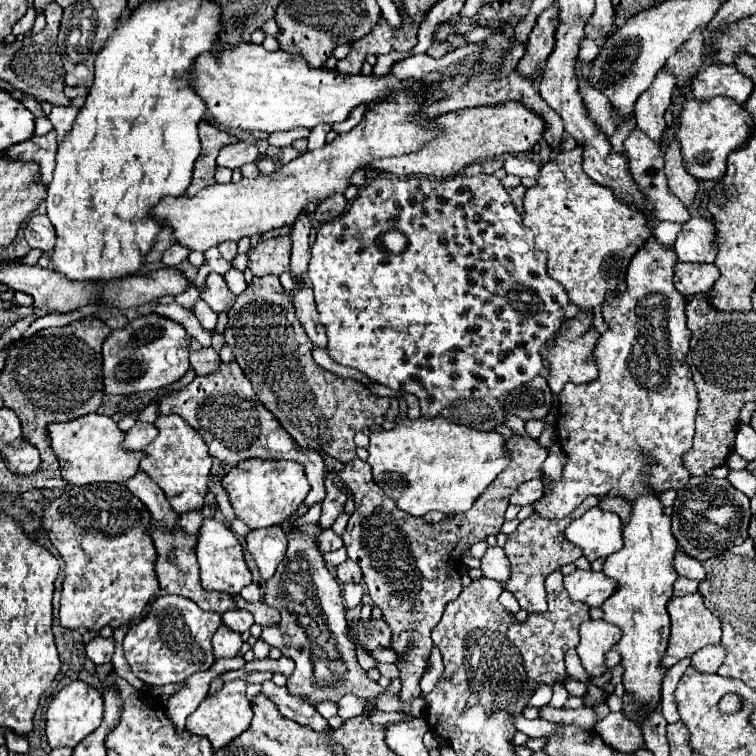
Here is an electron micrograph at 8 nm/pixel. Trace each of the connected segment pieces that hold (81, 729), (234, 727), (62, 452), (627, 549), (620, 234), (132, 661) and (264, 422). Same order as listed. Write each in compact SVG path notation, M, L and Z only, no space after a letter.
M74 680L70 684L66 684L50 702L48 712L46 712L46 738L50 748L60 748L60 746L70 746L74 748L84 736L88 736L90 732L94 732L100 722L102 722L102 694L82 682L82 680Z
M232 680L226 682L214 696L206 696L200 706L188 716L186 728L192 734L206 736L214 748L224 748L228 746L244 728L248 728L252 720L252 706L246 700L246 682L244 680Z
M86 414L82 418L70 422L54 422L48 426L52 448L58 454L62 476L74 484L84 486L92 482L118 482L124 484L138 472L138 464L144 452L128 452L122 442L126 432L118 428L118 424L106 414Z
M654 494L640 496L632 502L632 516L630 522L622 528L622 536L622 550L610 554L602 570L618 584L616 592L602 604L602 620L616 624L622 630L622 636L616 642L614 650L622 658L622 684L632 702L638 704L638 718L642 722L644 718L648 718L648 714L660 708L662 680L668 672L666 668L662 668L660 660L670 638L670 618L666 612L666 604L672 598L672 584L678 578L676 570L672 568L672 556L678 548L678 542L670 532L670 518L664 514L664 508Z
M578 144L568 152L560 152L542 166L540 178L532 188L526 190L524 196L524 224L532 228L536 246L548 256L548 274L566 288L570 302L574 302L578 308L594 308L604 302L608 292L622 290L622 280L632 256L646 244L652 232L646 228L646 216L638 208L624 204L624 200L616 200L610 188L596 184L582 170L582 154L584 152L580 152Z
M164 594L160 598L156 598L150 604L150 612L138 622L132 624L124 636L124 656L132 668L132 672L138 676L144 684L148 686L162 686L162 684L172 684L172 682L184 682L188 680L192 674L208 670L214 662L214 654L212 654L212 636L218 630L218 626L222 624L222 616L216 612L206 612L202 608L198 608L192 600L182 598L182 596L172 596L172 594Z
M236 362L222 364L218 372L194 378L186 388L180 392L172 392L160 398L160 414L178 414L186 420L200 436L204 438L210 456L228 462L238 464L244 458L262 458L262 460L296 460L304 464L308 482L312 486L310 494L306 496L304 504L306 508L312 508L314 504L322 502L326 496L324 478L326 478L326 466L322 462L322 456L318 452L308 452L306 448L300 448L284 428L280 428L280 422L256 400L256 394L252 390L250 380L242 374L240 366Z

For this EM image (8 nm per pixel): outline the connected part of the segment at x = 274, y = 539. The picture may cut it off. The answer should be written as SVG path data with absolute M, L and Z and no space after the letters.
M270 526L270 528L262 528L262 530L250 530L246 534L246 542L248 542L248 550L254 556L260 576L264 580L272 578L272 574L276 572L276 566L282 562L284 558L284 548L286 548L286 534L280 526Z

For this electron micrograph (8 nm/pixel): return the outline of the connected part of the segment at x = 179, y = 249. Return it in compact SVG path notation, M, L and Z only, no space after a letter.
M172 244L166 252L164 252L164 258L162 258L162 262L166 264L166 266L178 266L182 260L186 260L188 258L188 254L190 254L190 248L184 248L182 244Z

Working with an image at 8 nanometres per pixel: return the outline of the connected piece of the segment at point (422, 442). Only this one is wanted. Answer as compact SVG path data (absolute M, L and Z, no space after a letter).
M444 416L432 420L406 418L392 430L372 432L368 452L374 482L400 510L412 516L424 516L432 510L454 516L470 510L476 498L510 464L502 434L454 424Z

